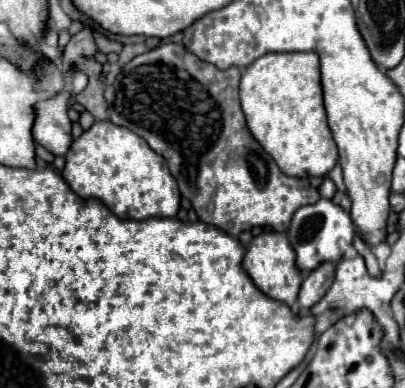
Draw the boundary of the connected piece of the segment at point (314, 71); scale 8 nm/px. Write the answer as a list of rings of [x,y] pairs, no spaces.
[[[271,52],[257,58],[251,66],[247,66],[245,74],[241,76],[239,98],[251,136],[277,162],[283,174],[295,178],[325,176],[337,164],[337,146],[327,126],[323,94],[319,84],[319,58],[315,52],[283,52],[283,54]]]

